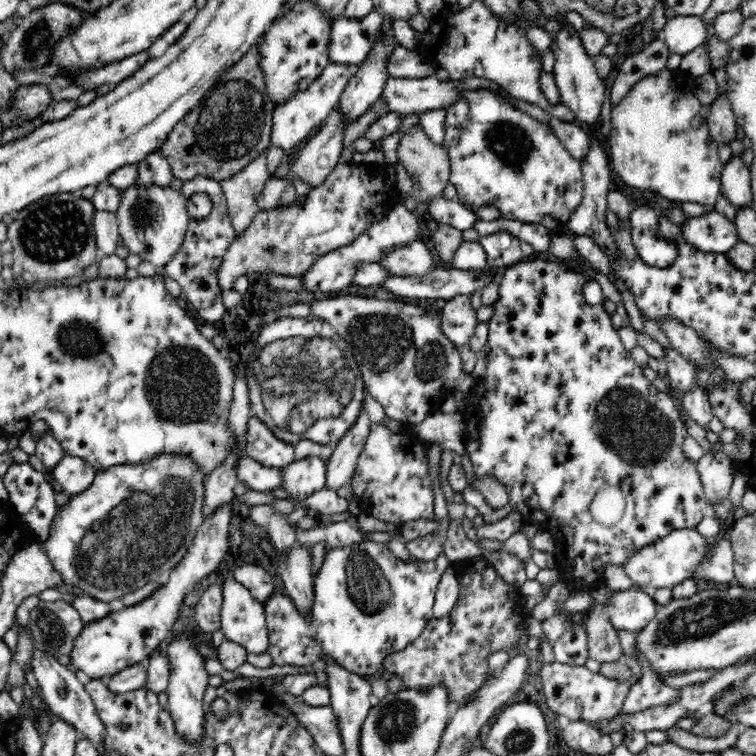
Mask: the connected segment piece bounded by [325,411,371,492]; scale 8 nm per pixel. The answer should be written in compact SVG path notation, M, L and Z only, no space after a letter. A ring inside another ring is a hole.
M366 411L362 412L348 434L333 446L333 454L326 465L326 490L337 492L342 486L351 483L358 458L370 434L370 425Z

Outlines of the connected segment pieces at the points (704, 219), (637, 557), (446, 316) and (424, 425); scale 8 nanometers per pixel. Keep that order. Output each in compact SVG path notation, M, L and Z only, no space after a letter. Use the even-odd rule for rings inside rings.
M716 210L698 218L689 217L682 233L688 243L705 252L728 253L741 241L735 222Z
M697 528L674 530L652 546L646 546L640 552L636 552L622 567L640 588L650 592L661 588L674 589L684 580L692 579L698 566L702 566L704 558L708 556L710 541L704 534L700 534Z
M457 294L446 300L438 313L444 336L459 349L472 338L478 320L467 294Z
M434 414L426 416L418 426L410 427L422 440L438 445L440 449L450 452L462 452L464 444L464 420L460 414Z

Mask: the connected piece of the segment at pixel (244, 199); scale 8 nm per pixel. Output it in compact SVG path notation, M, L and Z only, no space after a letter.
M264 149L237 173L219 182L227 198L229 215L236 234L245 229L253 214L258 211L256 199L262 192L263 184L272 178L268 169L267 152L268 149Z

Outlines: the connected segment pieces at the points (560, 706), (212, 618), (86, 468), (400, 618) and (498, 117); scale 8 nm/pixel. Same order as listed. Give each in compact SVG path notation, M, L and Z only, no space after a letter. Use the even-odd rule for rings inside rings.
M544 661L539 677L543 688L541 692L546 698L546 706L552 712L558 714L563 722L582 721L598 732L602 732L605 728L604 722L612 722L616 716L619 716L619 710L632 686L629 682L610 680L601 672L594 674L585 666L558 661L551 663Z
M210 585L194 605L194 617L204 632L221 628L222 586Z
M66 455L52 472L55 481L72 495L82 493L94 483L98 470L78 457Z
M369 540L351 547L332 548L326 551L322 568L314 579L315 602L310 616L300 616L292 599L286 594L274 593L266 601L264 608L270 635L268 653L278 666L317 664L322 655L330 655L354 674L361 677L376 675L382 660L389 654L406 648L434 617L433 603L438 584L448 566L452 566L452 562L443 553L428 561L412 557L410 562L405 562L396 557L388 545Z
M490 89L465 91L460 100L447 109L441 145L450 157L452 172L449 182L455 187L457 200L467 209L495 208L503 219L542 224L550 232L555 232L565 229L581 202L583 176L580 161L572 156L550 126L509 105Z

